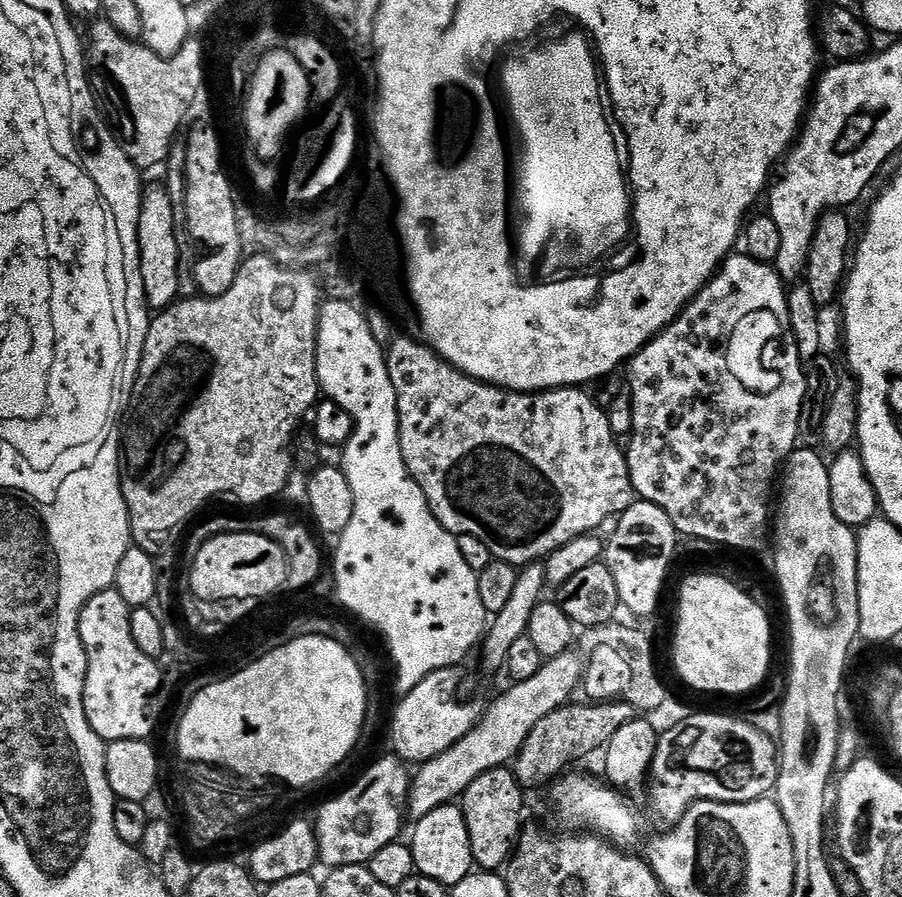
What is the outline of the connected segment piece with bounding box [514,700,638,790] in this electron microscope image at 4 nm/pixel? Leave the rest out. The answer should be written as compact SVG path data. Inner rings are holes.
M610 700L607 702L583 702L576 704L569 702L563 704L558 710L546 714L534 730L526 738L526 742L520 747L520 753L514 761L516 781L525 790L551 785L557 778L569 771L571 764L584 760L607 748L610 738L626 726L626 722L637 719L638 713L634 706L630 706L625 700Z

